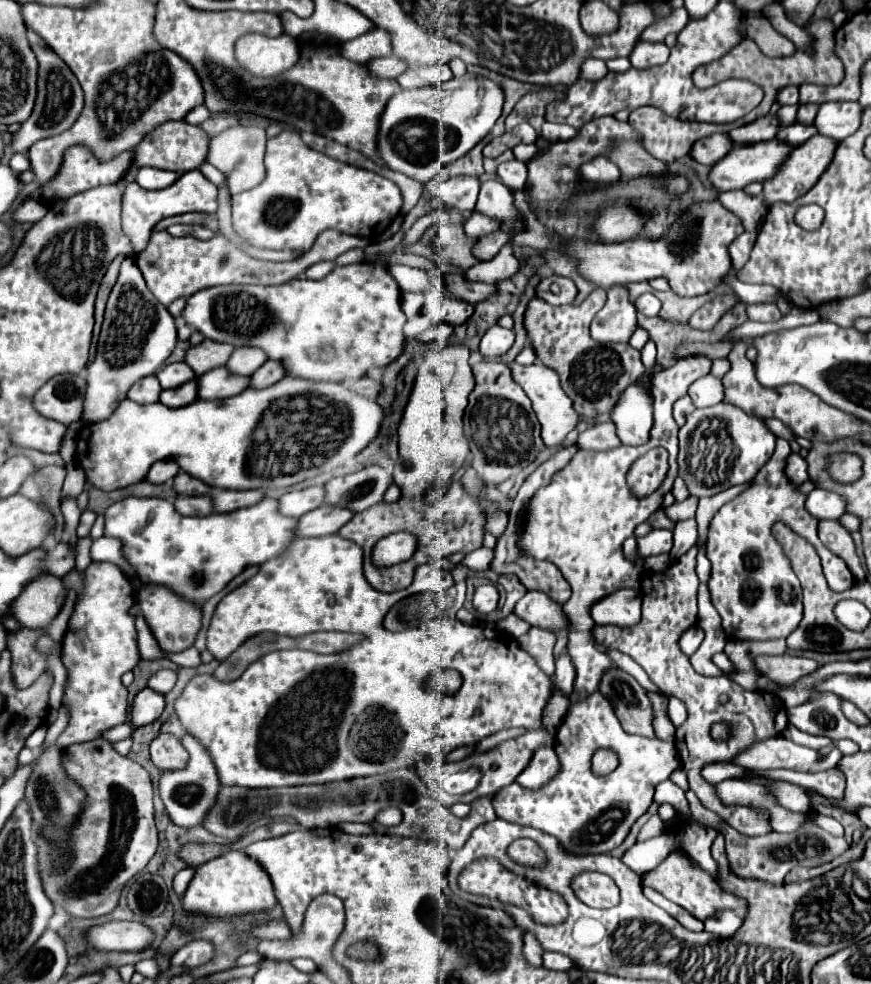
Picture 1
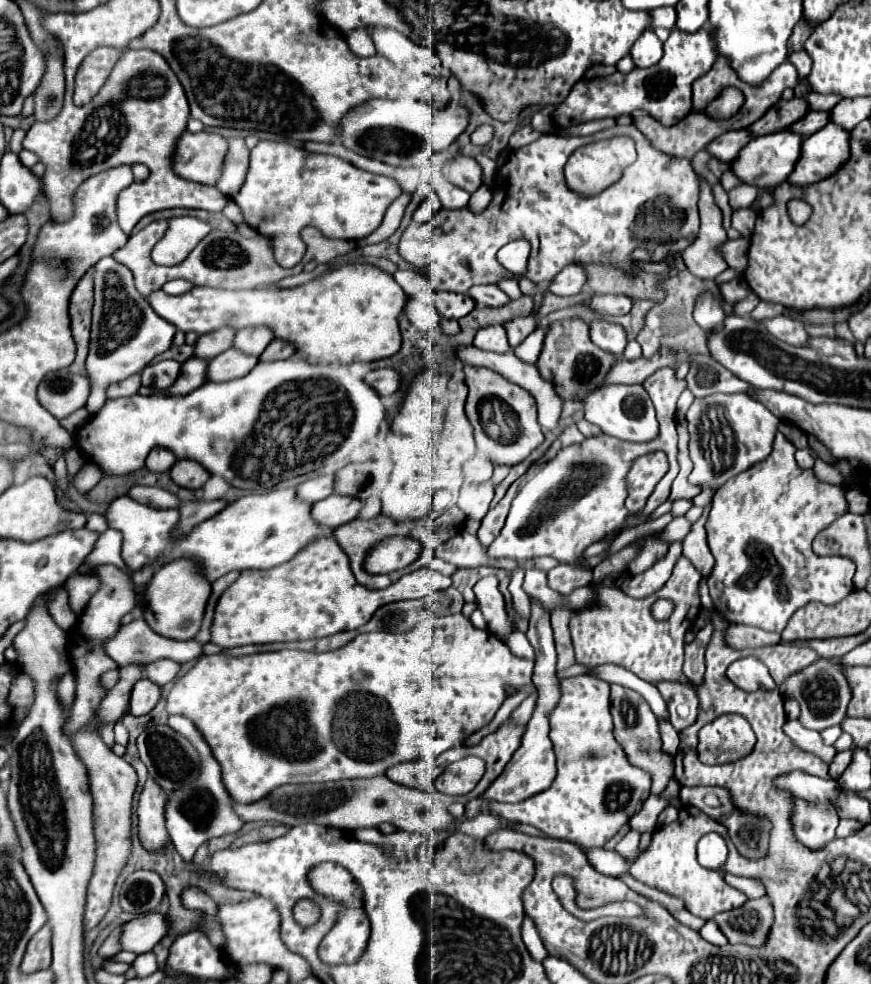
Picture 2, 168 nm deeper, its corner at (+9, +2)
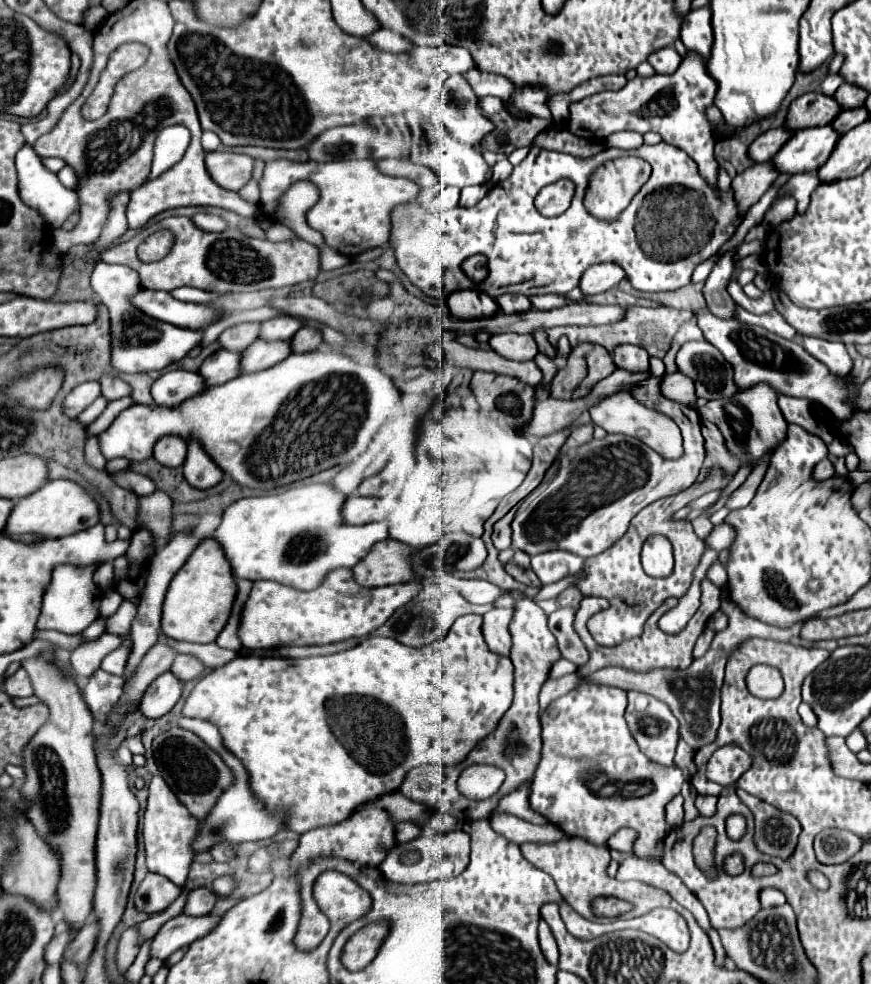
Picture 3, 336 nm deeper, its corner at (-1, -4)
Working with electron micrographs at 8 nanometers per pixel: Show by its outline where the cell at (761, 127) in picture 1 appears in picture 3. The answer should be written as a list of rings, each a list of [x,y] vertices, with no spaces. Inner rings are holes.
[[[805,93],[797,97],[787,111],[785,127],[791,131],[807,129],[815,125],[827,125],[831,119],[837,117],[839,105],[833,101],[833,97],[825,97],[821,93]]]

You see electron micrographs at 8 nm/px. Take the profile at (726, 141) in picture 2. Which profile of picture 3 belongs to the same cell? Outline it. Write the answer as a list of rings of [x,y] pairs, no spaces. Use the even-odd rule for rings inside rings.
[[[779,127],[779,129],[769,129],[765,133],[761,133],[747,149],[747,155],[755,161],[755,163],[765,163],[769,161],[777,151],[779,147],[791,137],[791,131],[785,127]]]

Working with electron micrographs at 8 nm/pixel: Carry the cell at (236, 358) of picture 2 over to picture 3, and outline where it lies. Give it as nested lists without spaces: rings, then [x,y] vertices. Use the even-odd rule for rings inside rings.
[[[257,339],[255,343],[251,343],[241,353],[241,373],[263,371],[263,369],[273,367],[275,363],[283,361],[287,355],[291,355],[289,341],[283,341],[283,343],[273,341],[273,343],[269,343],[269,341]]]

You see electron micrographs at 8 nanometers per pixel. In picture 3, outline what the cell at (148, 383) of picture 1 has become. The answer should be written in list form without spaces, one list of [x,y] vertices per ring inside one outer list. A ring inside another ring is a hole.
[[[103,375],[101,377],[101,387],[103,387],[103,397],[107,401],[115,401],[115,399],[123,399],[123,397],[129,397],[131,395],[131,385],[121,381],[119,377],[115,375]]]

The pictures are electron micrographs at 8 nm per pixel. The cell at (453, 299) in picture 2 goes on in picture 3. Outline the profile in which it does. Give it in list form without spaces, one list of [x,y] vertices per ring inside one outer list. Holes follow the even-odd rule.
[[[455,291],[447,297],[449,313],[457,319],[479,319],[497,313],[497,303],[483,291]]]

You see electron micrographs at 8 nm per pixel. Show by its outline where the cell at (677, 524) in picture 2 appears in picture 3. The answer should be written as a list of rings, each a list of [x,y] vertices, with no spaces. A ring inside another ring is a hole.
[[[727,525],[727,527],[723,527],[723,529],[713,527],[713,531],[705,537],[705,543],[707,543],[707,547],[709,547],[709,549],[723,551],[723,549],[721,549],[721,545],[731,545],[731,541],[735,539],[735,529],[733,529],[731,525]],[[713,531],[715,531],[715,533],[713,533]],[[713,537],[717,537],[717,539],[713,541]]]

